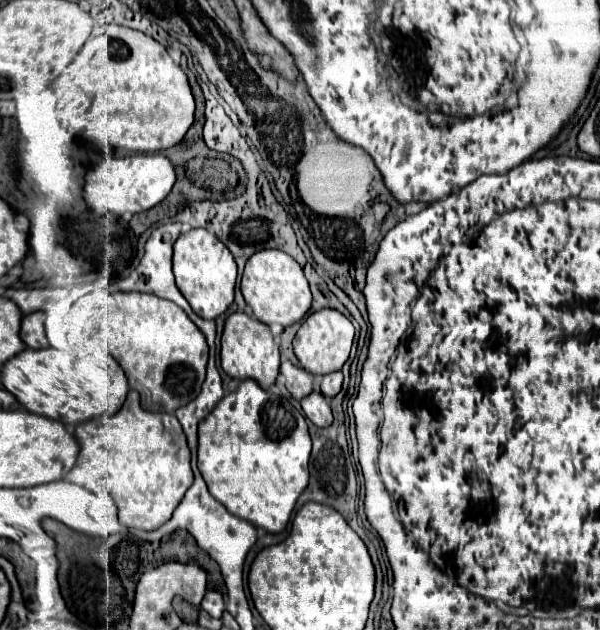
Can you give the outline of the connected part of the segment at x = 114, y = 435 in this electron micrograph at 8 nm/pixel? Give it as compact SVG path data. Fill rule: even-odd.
M133 389L113 417L95 417L77 425L75 439L79 441L79 465L69 471L67 479L79 485L85 479L85 489L111 493L119 511L119 523L125 527L157 529L171 519L193 483L191 453L177 417L141 409L139 393Z

